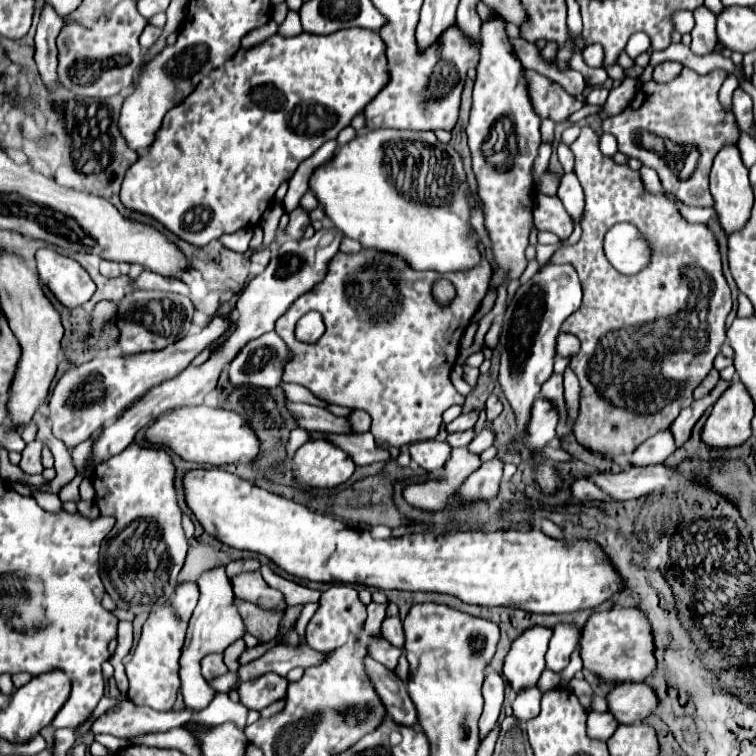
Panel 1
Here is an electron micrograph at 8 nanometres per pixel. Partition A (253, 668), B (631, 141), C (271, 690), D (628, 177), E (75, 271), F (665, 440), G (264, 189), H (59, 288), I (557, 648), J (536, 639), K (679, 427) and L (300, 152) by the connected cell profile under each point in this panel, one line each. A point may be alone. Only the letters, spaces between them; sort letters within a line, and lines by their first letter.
A
B
C
D
E H
F
G L
I
J
K

